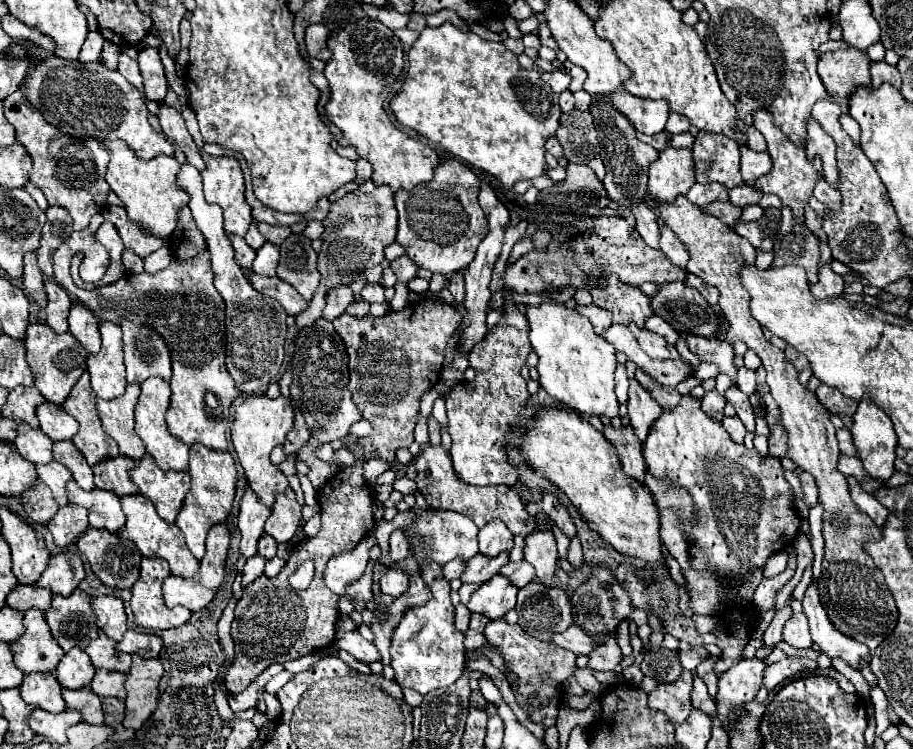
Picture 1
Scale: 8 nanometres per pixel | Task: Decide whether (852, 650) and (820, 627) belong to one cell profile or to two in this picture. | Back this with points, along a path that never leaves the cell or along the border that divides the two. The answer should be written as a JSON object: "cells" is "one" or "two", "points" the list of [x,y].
{"cells":"one","points":[[835,640]]}

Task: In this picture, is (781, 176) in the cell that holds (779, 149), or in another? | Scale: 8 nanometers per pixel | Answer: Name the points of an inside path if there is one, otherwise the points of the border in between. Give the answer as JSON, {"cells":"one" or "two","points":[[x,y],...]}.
{"cells":"one","points":[[777,163]]}

